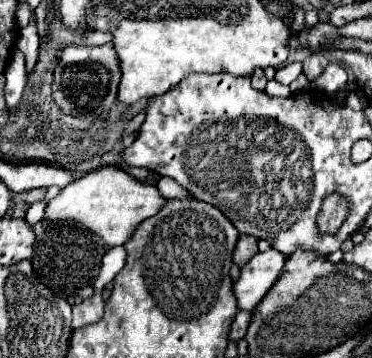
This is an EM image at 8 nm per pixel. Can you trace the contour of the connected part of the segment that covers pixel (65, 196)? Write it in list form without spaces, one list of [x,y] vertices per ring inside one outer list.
[[[98,167],[86,173],[84,177],[72,181],[54,199],[46,201],[46,211],[42,221],[44,223],[74,221],[76,225],[86,227],[104,245],[114,247],[126,243],[130,233],[142,223],[142,219],[158,213],[162,205],[164,205],[164,197],[158,193],[154,185],[130,177],[120,167]]]

